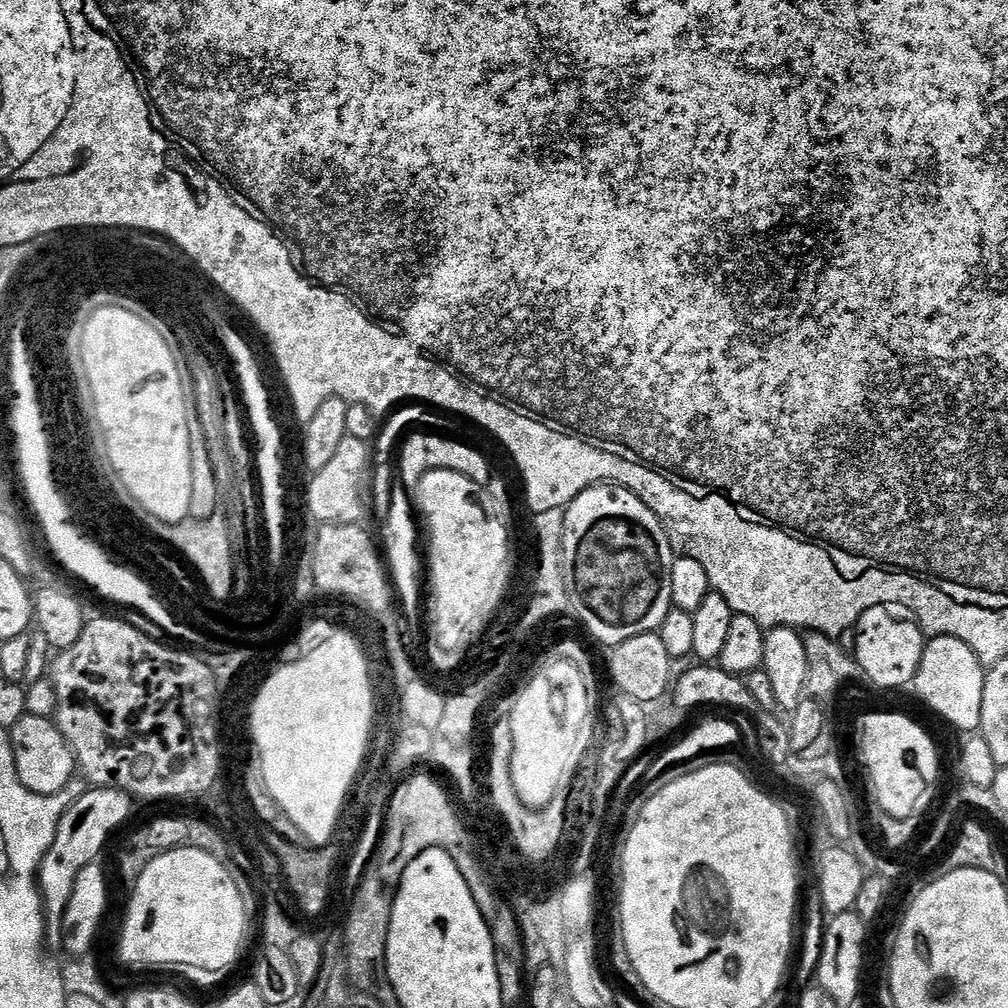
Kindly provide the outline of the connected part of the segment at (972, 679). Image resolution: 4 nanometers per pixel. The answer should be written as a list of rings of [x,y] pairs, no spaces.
[[[933,636],[924,645],[922,662],[916,671],[914,689],[918,695],[924,699],[924,704],[928,708],[933,708],[942,719],[948,724],[953,724],[956,728],[961,728],[964,734],[972,734],[979,729],[982,718],[982,686],[984,685],[984,674],[986,668],[981,664],[980,659],[958,638],[949,636]]]

